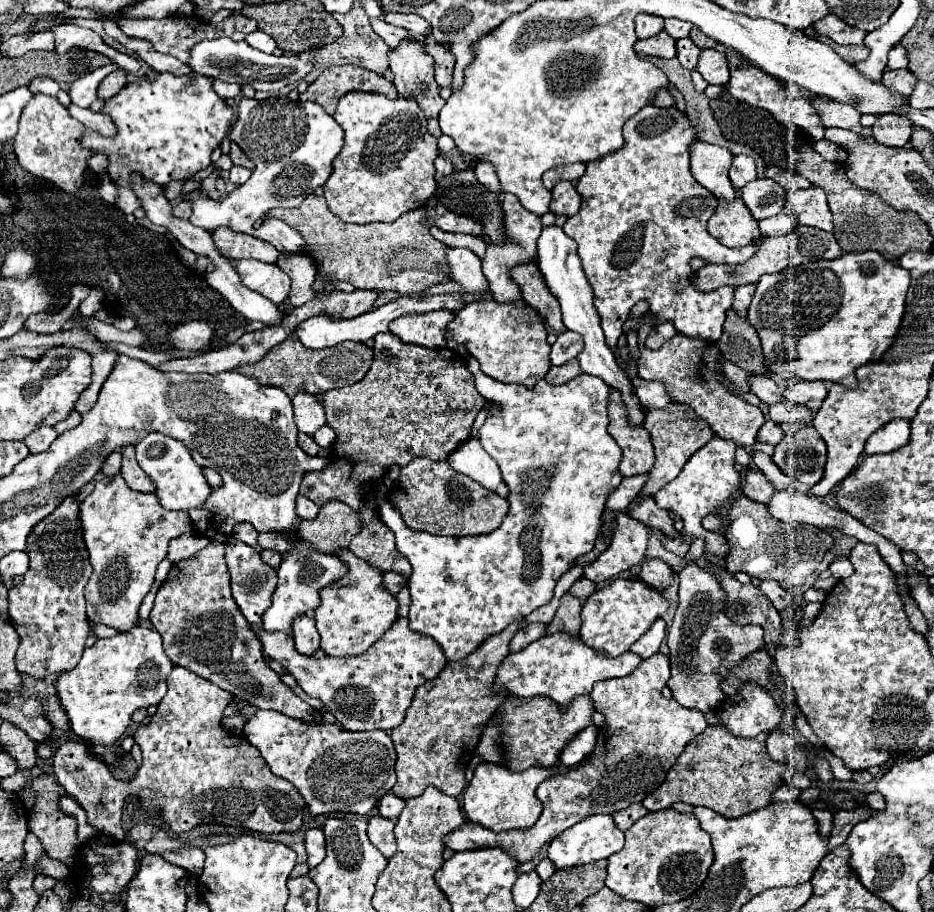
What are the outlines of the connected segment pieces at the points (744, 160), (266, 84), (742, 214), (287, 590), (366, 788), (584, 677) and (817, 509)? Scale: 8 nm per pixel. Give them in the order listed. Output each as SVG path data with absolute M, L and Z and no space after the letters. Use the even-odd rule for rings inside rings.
M737 155L737 157L733 157L733 165L729 169L729 179L731 179L735 189L741 189L747 181L757 179L755 161L749 155Z
M227 37L219 39L207 39L203 43L197 43L191 47L191 59L189 67L199 73L213 79L221 79L227 83L245 85L249 83L257 91L273 91L293 85L295 81L303 81L303 77L311 71L311 61L303 55L267 55L255 47L251 47L247 41L233 41Z
M741 199L719 205L707 229L725 247L745 247L761 239L759 225Z
M297 541L293 551L283 553L283 561L279 565L279 585L273 595L273 605L263 615L265 631L285 631L291 635L291 623L295 617L315 611L319 605L319 589L337 581L347 573L345 563L341 563L335 555L323 555L321 551L311 549L305 541Z
M257 711L245 725L247 741L259 749L277 777L285 777L307 799L311 815L357 813L367 815L379 797L395 783L395 747L385 731L351 733L337 725L309 725L279 711ZM385 771L385 789L383 789ZM325 773L325 775L319 775ZM333 773L333 775L331 775Z
M555 633L545 635L527 645L523 651L507 655L501 663L495 679L497 693L505 691L509 697L549 697L553 699L561 711L567 709L567 705L577 695L589 695L595 681L625 677L635 670L641 663L641 657L627 651L621 657L609 658L601 651L595 651L587 647L581 639L571 637L569 633Z
M777 491L777 493L769 499L767 507L769 507L769 515L771 515L773 519L783 521L783 523L805 523L805 525L813 525L813 527L819 527L819 529L837 527L837 529L841 529L845 535L851 535L851 537L859 539L861 543L871 543L871 545L875 545L875 547L879 549L879 555L881 555L881 557L889 563L889 567L893 569L893 573L895 573L897 577L901 577L901 579L907 581L905 563L903 563L903 559L901 559L901 549L899 549L895 543L887 541L883 535L879 535L879 533L875 533L873 529L865 527L861 521L857 521L857 519L851 517L849 513L839 511L839 509L831 509L831 507L827 507L827 503L819 501L817 497L811 497L811 495L807 495L807 493L797 493L797 491Z

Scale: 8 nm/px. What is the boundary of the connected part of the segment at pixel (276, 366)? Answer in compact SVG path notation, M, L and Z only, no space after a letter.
M291 337L291 339L285 339L283 343L279 343L275 349L271 349L261 361L257 361L253 365L239 367L235 371L245 373L249 377L255 377L263 385L281 387L289 397L293 397L299 389L303 389L311 395L321 395L321 393L327 393L335 387L353 385L353 383L361 381L367 375L371 361L373 361L373 349L367 347L365 343L359 343L359 341L339 343L335 347L311 351L311 349L303 347L299 343L299 339Z

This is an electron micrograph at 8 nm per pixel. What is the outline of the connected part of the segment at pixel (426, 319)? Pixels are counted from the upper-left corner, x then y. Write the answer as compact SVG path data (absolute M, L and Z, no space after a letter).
M435 311L425 315L407 315L393 319L389 331L405 343L421 345L427 349L445 347L445 329L447 323L455 317L453 311Z

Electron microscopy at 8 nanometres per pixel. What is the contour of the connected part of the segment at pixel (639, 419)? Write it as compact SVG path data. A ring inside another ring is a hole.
M545 227L541 231L541 237L537 239L537 257L539 257L539 269L545 277L545 283L549 287L549 291L557 297L559 305L561 305L561 319L565 323L565 327L569 331L577 331L583 335L583 341L585 341L585 349L583 353L577 357L579 363L581 363L581 369L583 373L589 373L589 375L595 375L599 379L603 379L609 387L621 391L621 399L627 407L627 419L633 423L633 427L639 427L645 423L645 415L647 415L647 409L639 403L637 395L633 393L633 387L631 387L631 381L627 379L625 371L617 365L617 359L613 355L613 351L607 347L605 343L605 335L603 335L603 329L599 325L599 315L597 315L597 309L593 305L593 289L581 269L581 259L577 255L577 243L573 239L569 239L561 227Z

